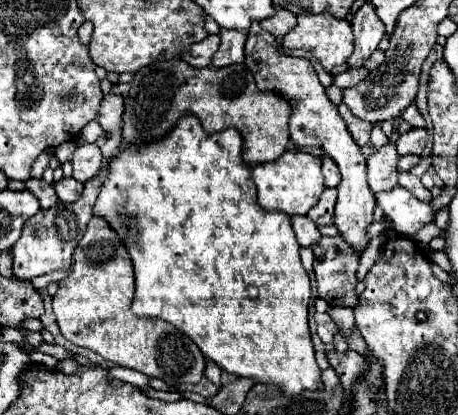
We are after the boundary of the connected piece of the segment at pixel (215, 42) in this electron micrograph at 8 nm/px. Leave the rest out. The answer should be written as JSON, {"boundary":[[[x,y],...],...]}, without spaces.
{"boundary":[[[207,36],[203,42],[193,44],[191,50],[185,54],[185,58],[193,66],[209,66],[217,48],[219,48],[219,36]]]}

